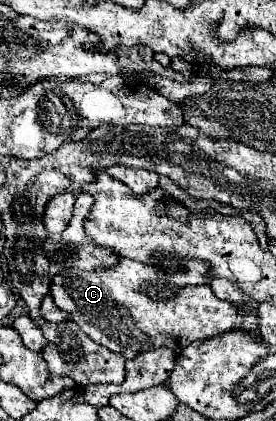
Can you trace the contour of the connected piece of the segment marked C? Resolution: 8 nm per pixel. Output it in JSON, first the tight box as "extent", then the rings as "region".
{"extent":[50,259,258,359],"region":[[[120,259],[108,269],[94,273],[75,267],[66,268],[66,275],[54,275],[50,295],[54,303],[70,313],[70,319],[98,345],[124,355],[126,359],[150,351],[150,347],[166,345],[178,353],[196,339],[206,339],[232,329],[258,331],[256,311],[242,311],[226,301],[220,301],[210,285],[178,287],[172,297],[158,299],[146,293],[148,285],[162,285],[164,273],[152,265],[132,259]]]}

